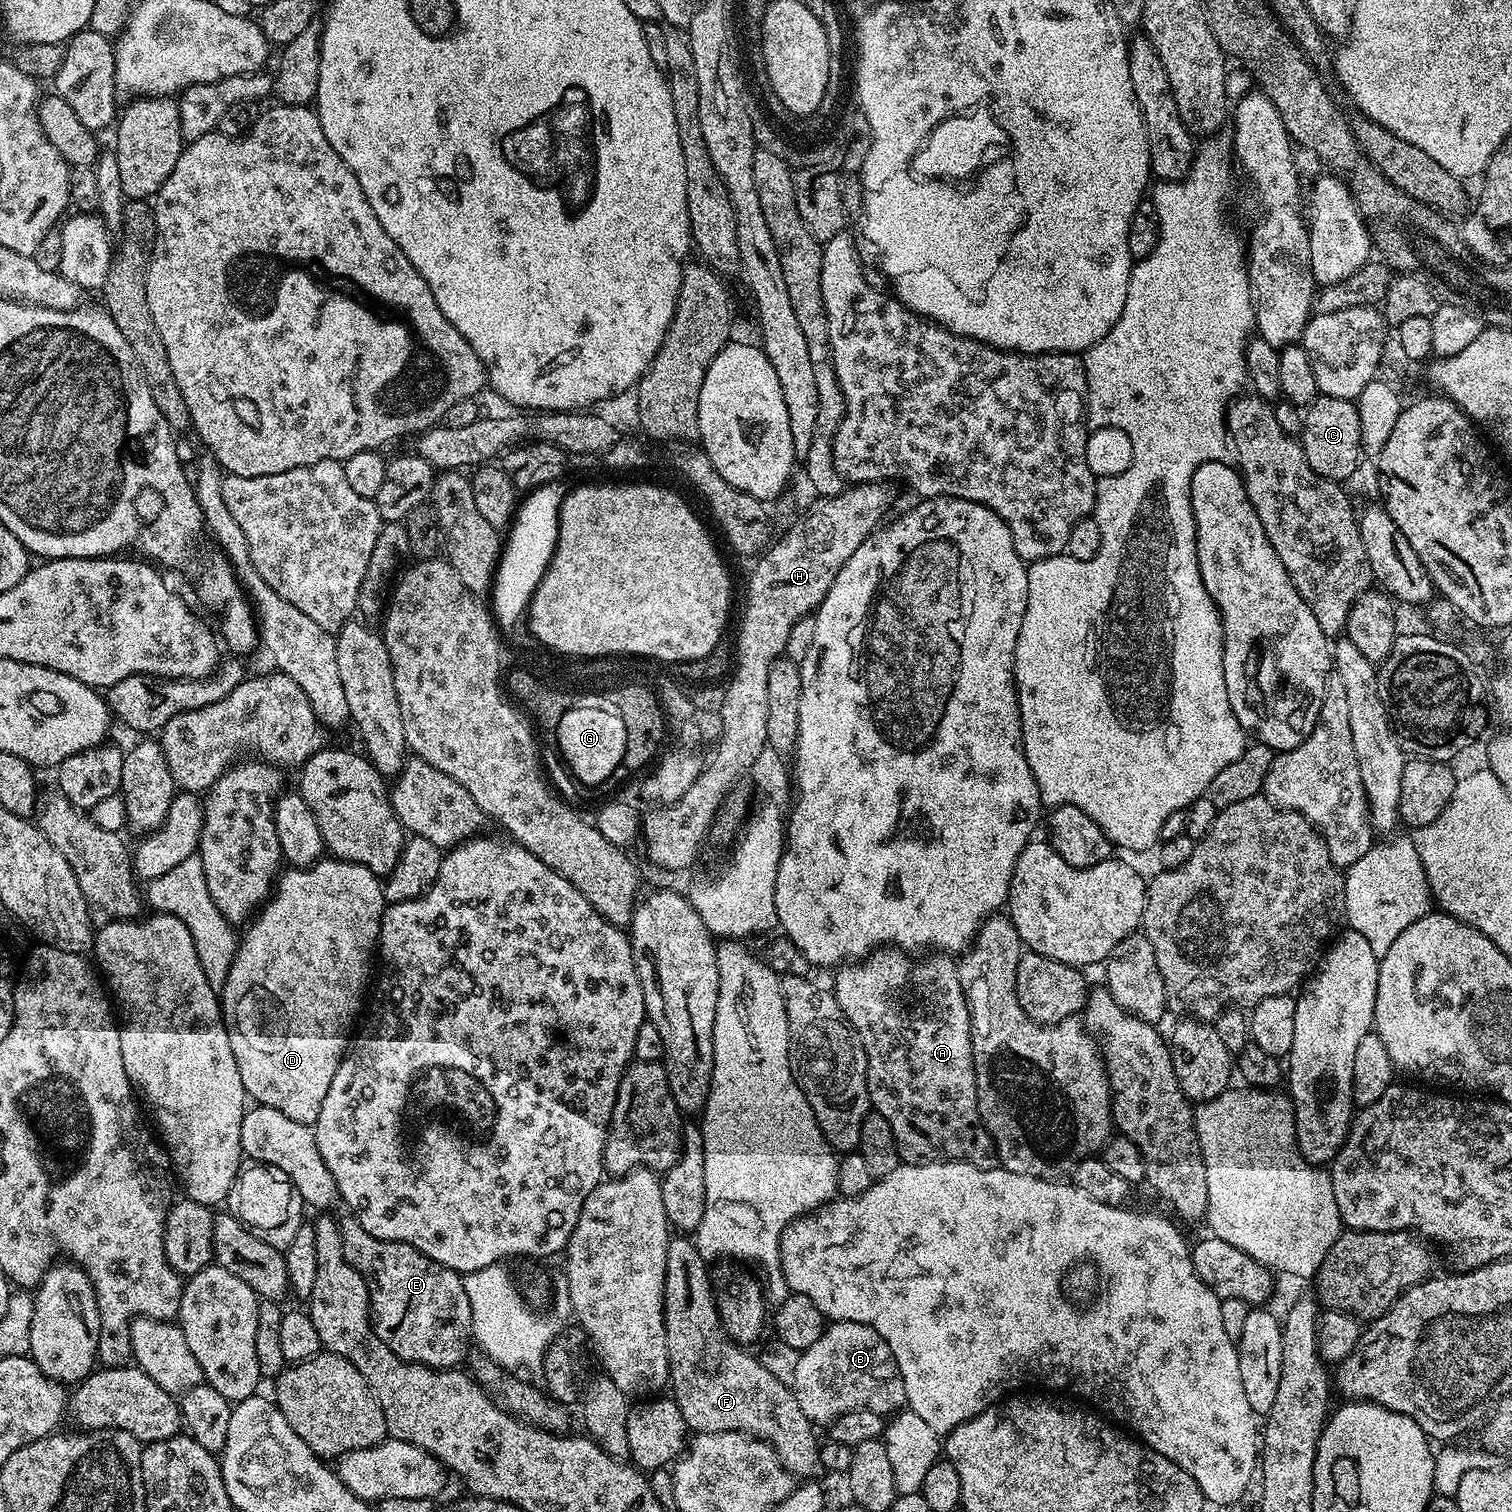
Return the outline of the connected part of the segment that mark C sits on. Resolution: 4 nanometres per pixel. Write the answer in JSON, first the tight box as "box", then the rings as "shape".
{"box":[1298,395,1362,482],"shape":[[[1318,395],[1307,406],[1304,413],[1306,413],[1304,416],[1304,433],[1299,433],[1298,439],[1304,445],[1304,453],[1310,462],[1310,466],[1318,475],[1327,480],[1335,480],[1337,482],[1351,481],[1352,475],[1362,461],[1362,426],[1359,424],[1357,405],[1350,400]]]}

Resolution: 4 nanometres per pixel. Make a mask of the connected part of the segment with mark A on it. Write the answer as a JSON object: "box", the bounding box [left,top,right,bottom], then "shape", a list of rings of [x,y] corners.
{"box":[834,946,997,1168],"shape":[[[884,946],[873,951],[862,960],[848,962],[839,969],[836,976],[836,988],[834,995],[838,1006],[842,1006],[842,1014],[854,1026],[862,1046],[866,1050],[866,1062],[868,1063],[868,1098],[871,1107],[886,1122],[890,1122],[890,1130],[894,1130],[894,1138],[898,1146],[898,1154],[901,1161],[906,1164],[923,1164],[934,1160],[965,1160],[979,1168],[997,1167],[996,1147],[986,1130],[986,1126],[980,1120],[978,1110],[978,1094],[976,1093],[976,1079],[974,1078],[974,1058],[972,1057],[972,1043],[970,1042],[970,1014],[968,1003],[962,990],[960,970],[957,961],[948,954],[924,954],[921,960],[911,960],[907,951],[893,946]]]}

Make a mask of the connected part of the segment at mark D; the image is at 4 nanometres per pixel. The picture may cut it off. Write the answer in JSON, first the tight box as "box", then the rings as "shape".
{"box":[222,858,386,1126],"shape":[[[321,858],[309,868],[293,868],[279,873],[274,885],[274,891],[266,903],[251,917],[250,923],[243,929],[236,945],[236,957],[226,974],[222,989],[222,1015],[228,1025],[230,1050],[234,1052],[234,1062],[237,1063],[238,1074],[242,1086],[249,1097],[252,1096],[257,1105],[273,1108],[286,1118],[294,1118],[294,1122],[302,1122],[309,1126],[315,1125],[318,1110],[322,1110],[322,1098],[326,1098],[326,1090],[330,1090],[330,1082],[338,1070],[344,1053],[349,1047],[349,1037],[344,1037],[348,1031],[353,1031],[352,1023],[361,1015],[360,1003],[364,1000],[364,987],[368,984],[368,963],[374,960],[374,949],[380,939],[380,918],[384,915],[386,901],[381,877],[375,876],[369,868],[355,864],[349,860]]]}

